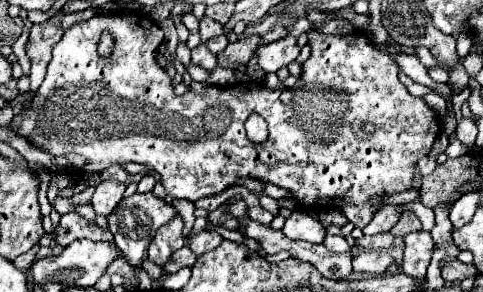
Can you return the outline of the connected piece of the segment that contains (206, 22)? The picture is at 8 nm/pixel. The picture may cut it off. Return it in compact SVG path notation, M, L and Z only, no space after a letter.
M207 17L201 21L201 29L199 29L201 43L205 43L205 41L209 41L209 39L221 35L221 33L223 33L223 25L221 23L217 23L213 19L207 19Z

